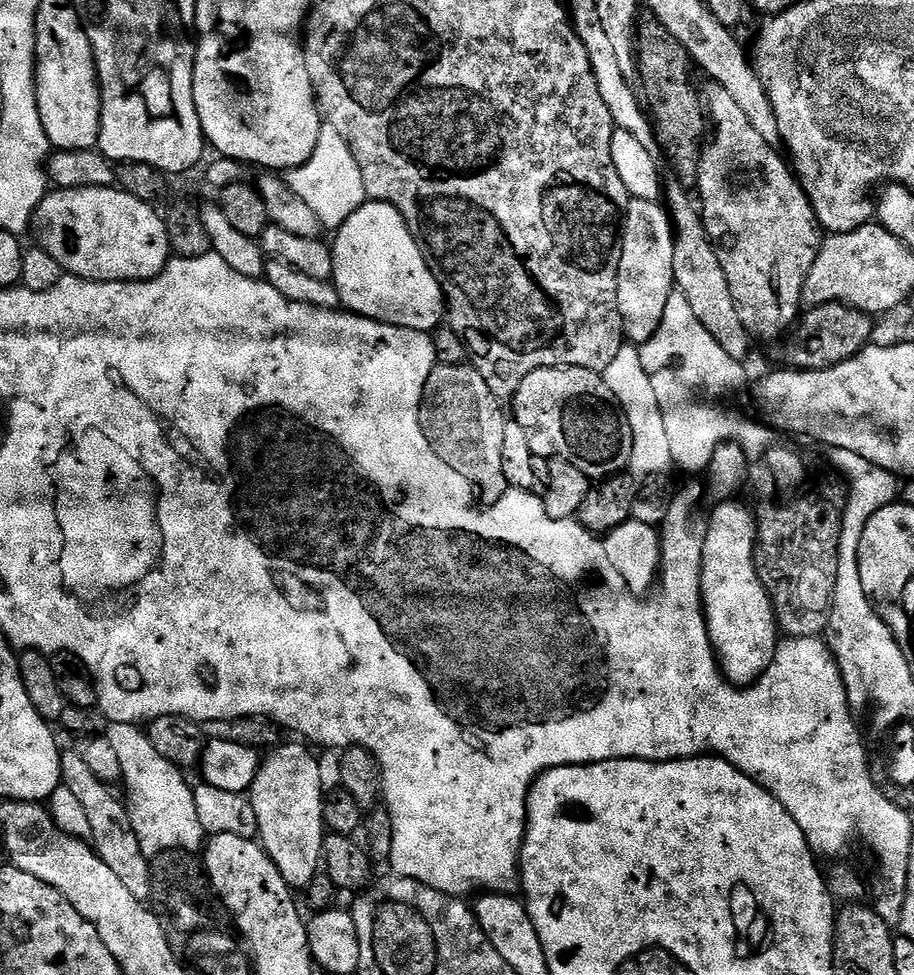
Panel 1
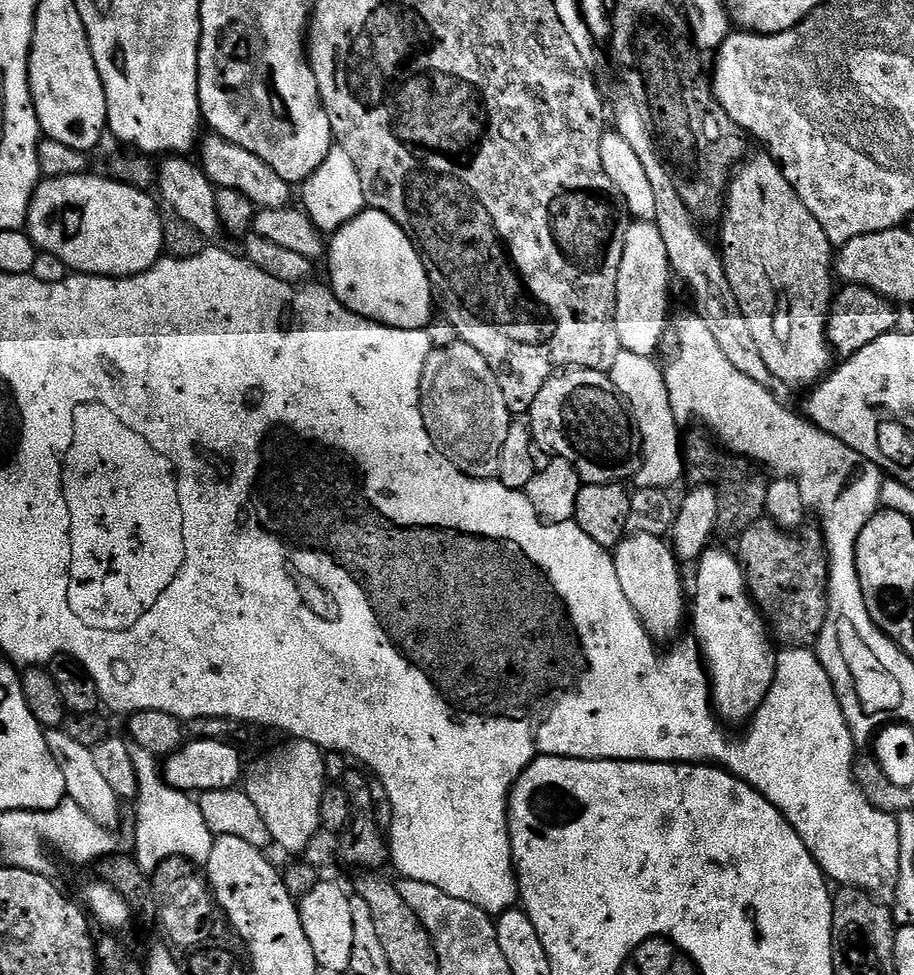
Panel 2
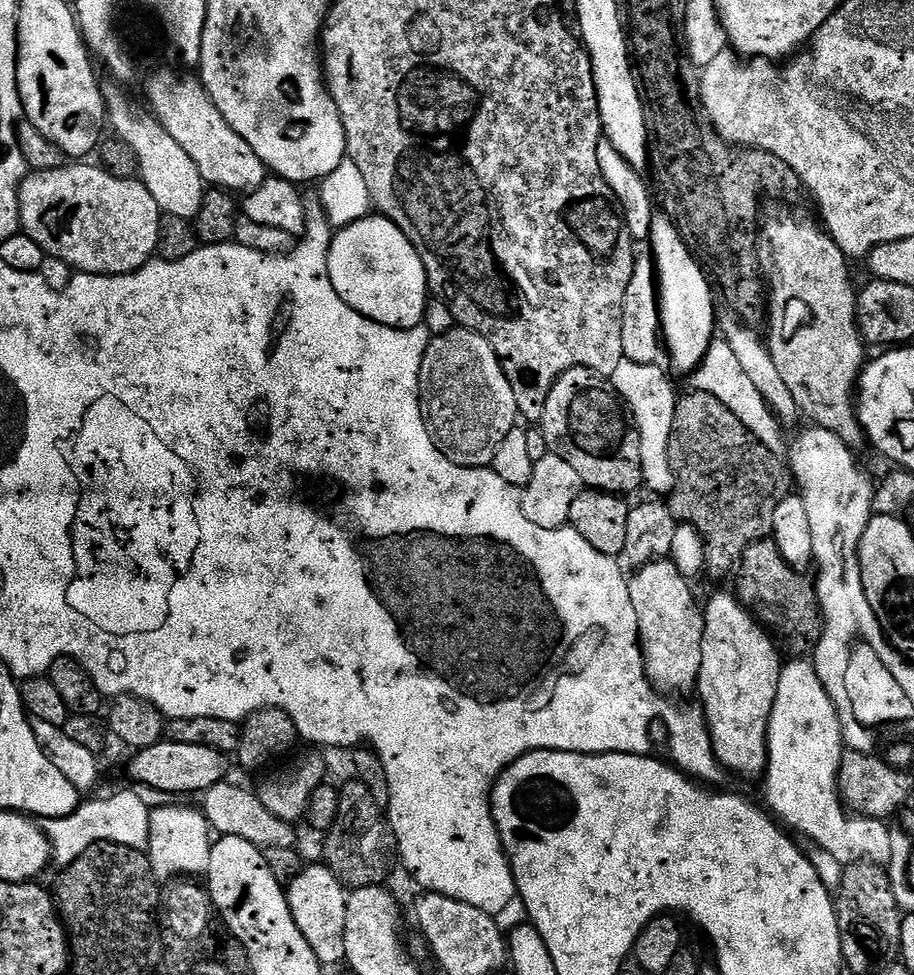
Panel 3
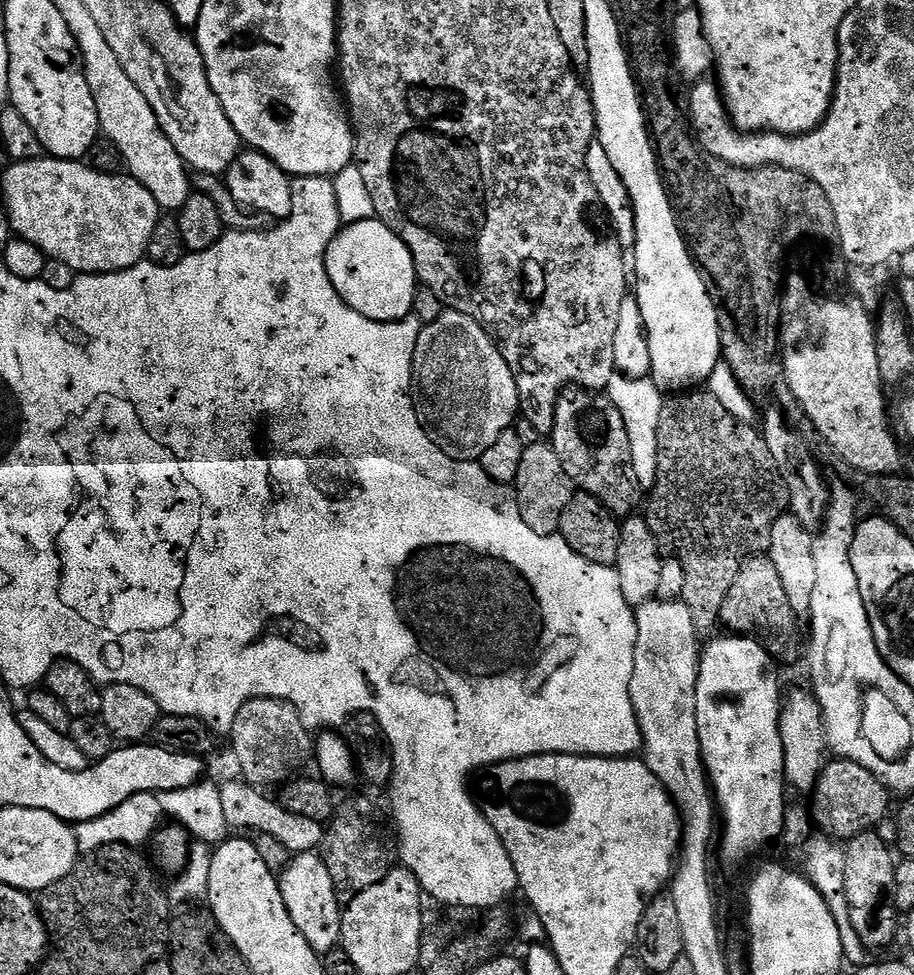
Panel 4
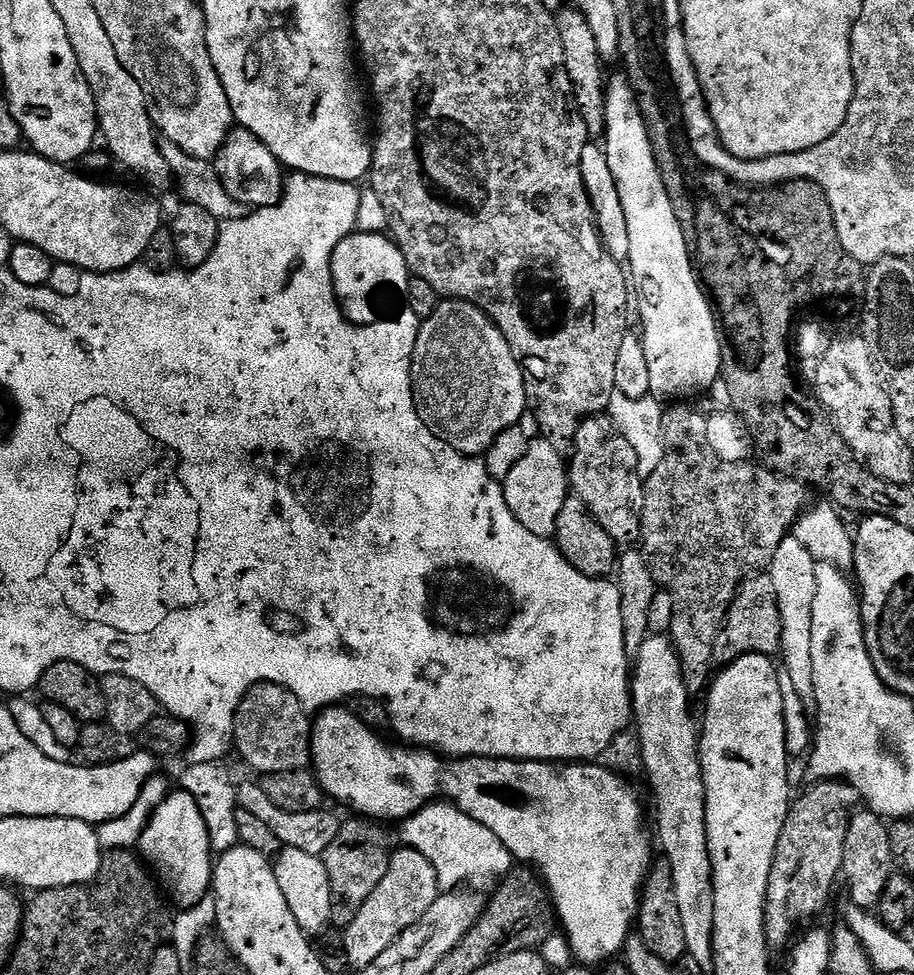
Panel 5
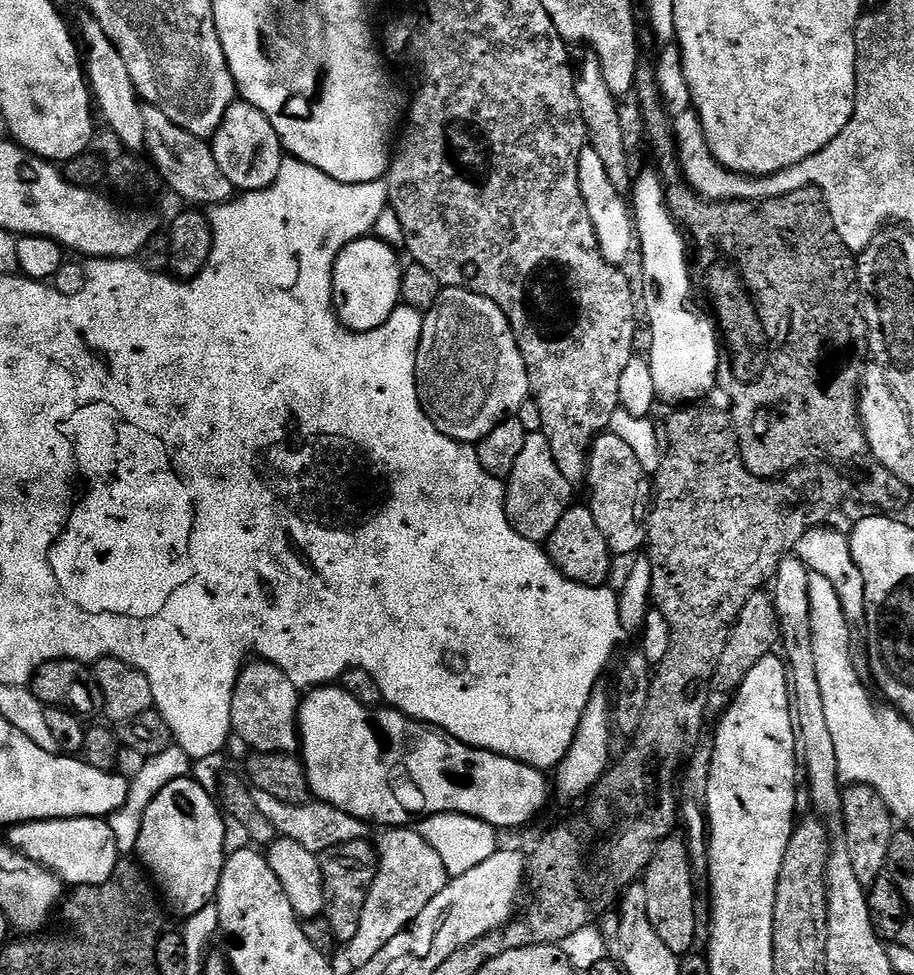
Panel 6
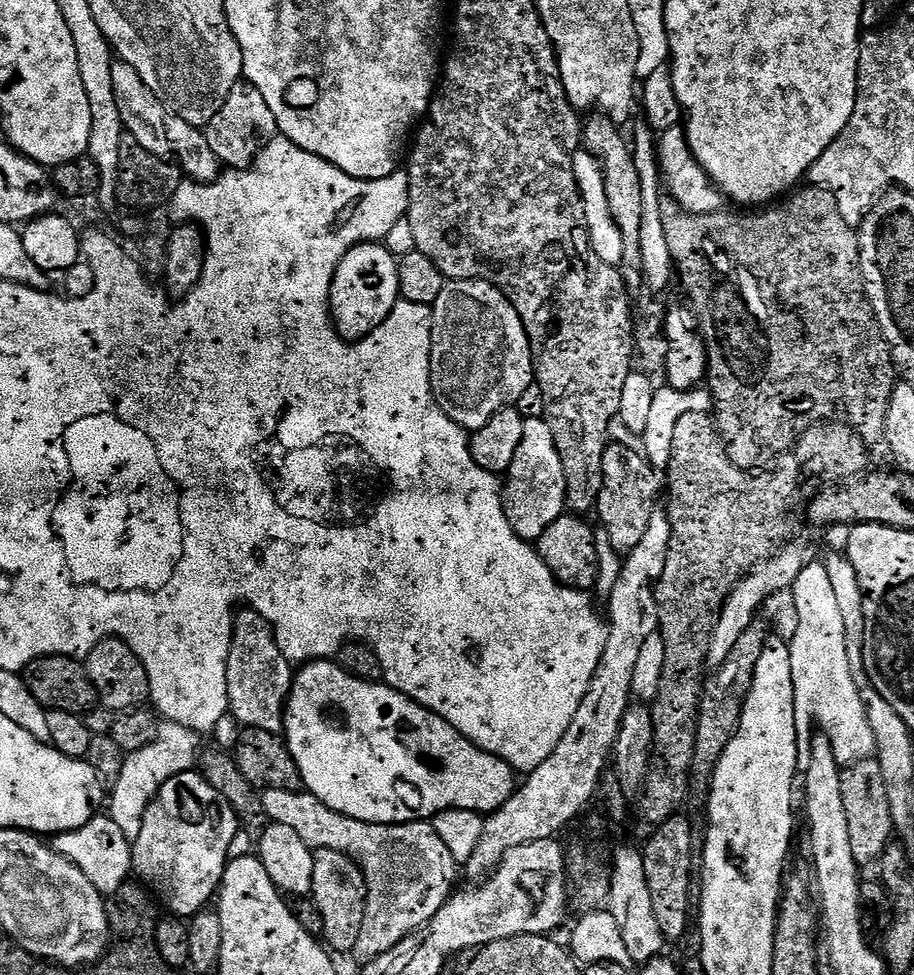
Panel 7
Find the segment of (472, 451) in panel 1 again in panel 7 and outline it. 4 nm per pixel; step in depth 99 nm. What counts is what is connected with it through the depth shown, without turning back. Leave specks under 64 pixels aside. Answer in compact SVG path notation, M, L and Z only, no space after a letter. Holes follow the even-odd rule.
M449 280L430 306L430 386L436 404L471 434L533 387L532 344L514 306L485 280Z

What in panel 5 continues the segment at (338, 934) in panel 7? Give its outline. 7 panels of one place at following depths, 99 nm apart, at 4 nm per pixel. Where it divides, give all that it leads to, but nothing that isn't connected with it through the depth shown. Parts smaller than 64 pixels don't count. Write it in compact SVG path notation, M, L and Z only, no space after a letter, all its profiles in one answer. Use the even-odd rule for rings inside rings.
M368 818L345 819L341 823L336 840L324 851L323 861L326 874L330 874L330 890L332 891L332 924L343 930L358 918L358 910L366 906L366 898L378 890L378 882L386 878L386 870L390 866L392 852L388 848L388 836L379 823Z

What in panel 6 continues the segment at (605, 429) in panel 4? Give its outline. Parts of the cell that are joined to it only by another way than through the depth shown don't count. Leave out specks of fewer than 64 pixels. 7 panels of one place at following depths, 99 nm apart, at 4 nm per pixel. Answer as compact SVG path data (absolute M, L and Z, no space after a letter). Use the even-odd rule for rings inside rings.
M611 430L600 433L592 442L588 451L587 487L592 487L590 507L594 514L594 522L598 522L598 530L602 530L602 538L606 538L606 546L613 557L628 556L632 558L636 552L648 543L648 514L654 484L650 474L634 458L634 450L615 436Z

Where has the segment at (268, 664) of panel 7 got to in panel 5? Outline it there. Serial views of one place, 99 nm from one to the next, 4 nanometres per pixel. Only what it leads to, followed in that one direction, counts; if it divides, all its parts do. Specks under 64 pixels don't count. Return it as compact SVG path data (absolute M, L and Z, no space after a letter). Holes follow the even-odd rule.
M256 684L238 706L232 739L235 751L254 771L264 776L282 774L312 764L312 726L309 709L290 690L281 684Z

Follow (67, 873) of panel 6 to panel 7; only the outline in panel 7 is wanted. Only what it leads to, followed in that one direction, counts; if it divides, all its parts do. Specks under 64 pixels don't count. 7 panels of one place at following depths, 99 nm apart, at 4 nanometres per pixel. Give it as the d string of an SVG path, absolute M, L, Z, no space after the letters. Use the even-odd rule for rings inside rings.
M97 814L90 822L86 822L86 826L73 832L59 833L53 840L56 841L51 841L51 848L70 862L74 862L74 866L78 866L78 870L82 870L82 874L86 874L86 878L90 878L90 882L94 882L94 886L99 892L103 892L105 897L115 896L116 891L123 884L129 883L134 872L133 841L128 840L126 834L122 834L122 830L118 830L111 815Z

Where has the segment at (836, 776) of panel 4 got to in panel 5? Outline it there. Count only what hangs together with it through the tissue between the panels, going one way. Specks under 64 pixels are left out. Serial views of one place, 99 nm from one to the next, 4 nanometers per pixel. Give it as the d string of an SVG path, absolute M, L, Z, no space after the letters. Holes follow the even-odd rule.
M841 779L821 780L811 786L813 788L806 789L797 800L795 797L791 801L788 817L782 826L782 834L778 834L774 862L770 866L770 882L764 895L764 933L769 949L772 950L784 947L787 949L790 941L797 935L796 927L814 919L827 906L828 898L832 894L832 883L839 881L842 876L848 822L853 812L862 804L858 789Z

